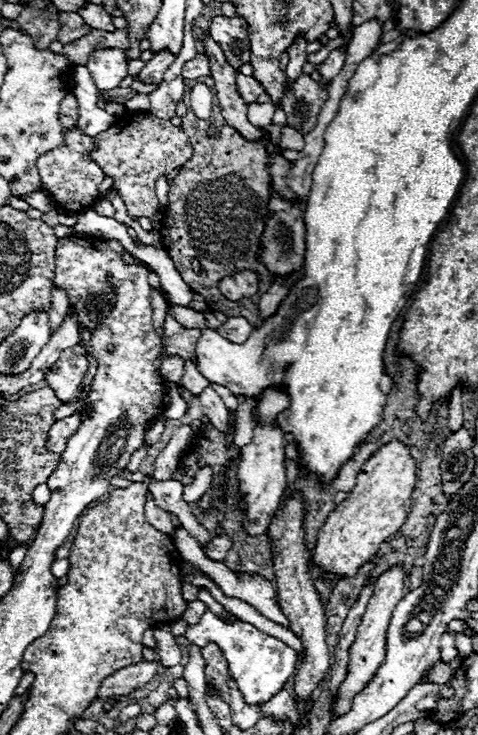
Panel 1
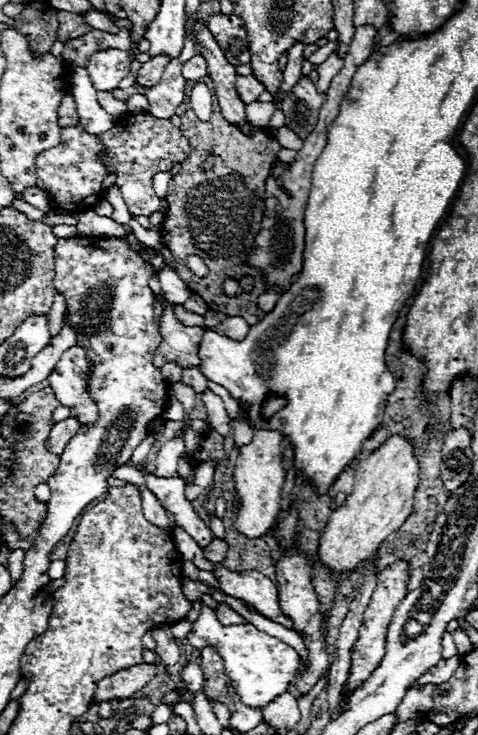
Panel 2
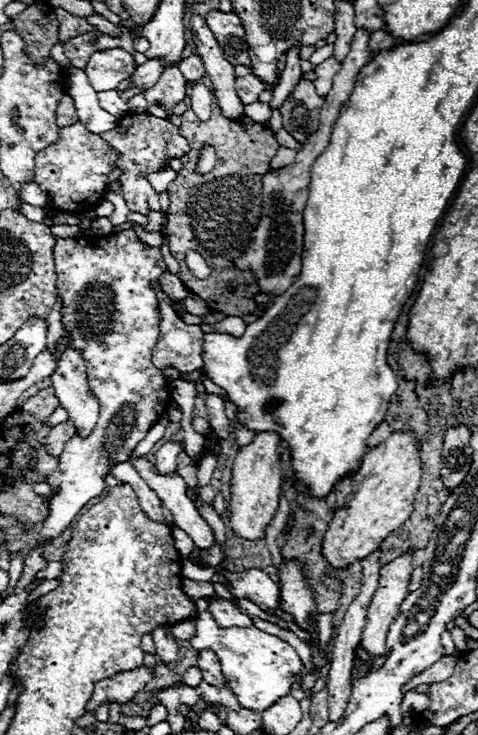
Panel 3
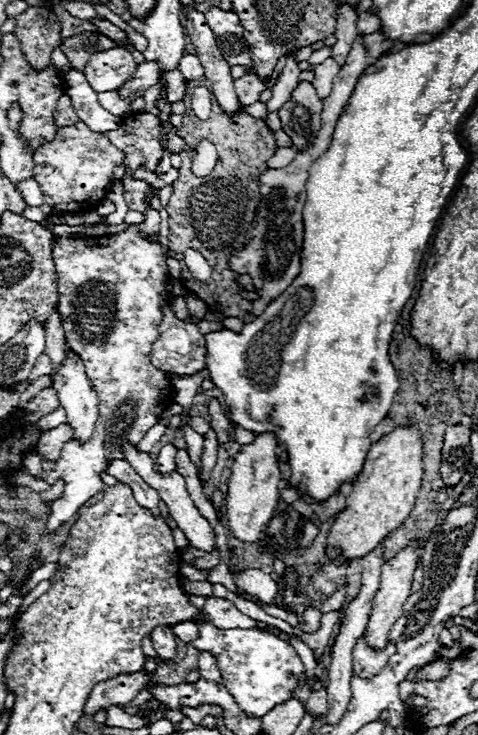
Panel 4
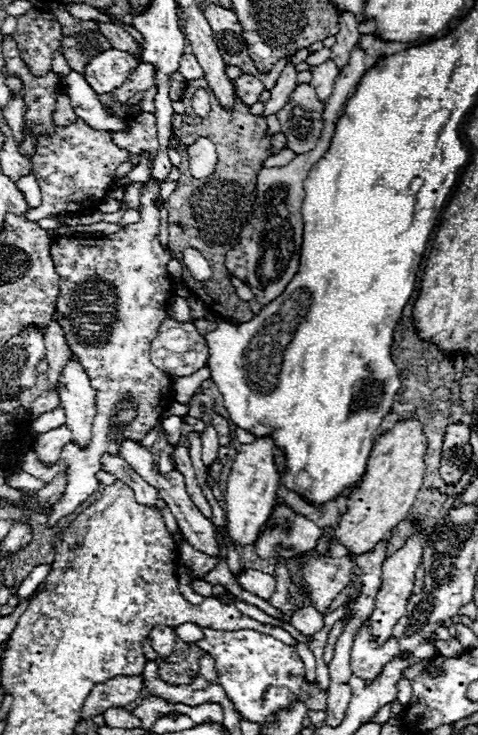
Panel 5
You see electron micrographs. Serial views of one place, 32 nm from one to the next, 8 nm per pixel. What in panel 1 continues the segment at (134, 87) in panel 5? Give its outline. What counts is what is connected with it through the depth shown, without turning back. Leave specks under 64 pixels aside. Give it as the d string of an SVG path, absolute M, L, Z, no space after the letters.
M162 50L162 52L154 54L154 58L148 60L146 66L140 70L140 80L146 82L146 84L160 84L166 68L168 68L174 60L176 60L176 56L170 54L168 50Z

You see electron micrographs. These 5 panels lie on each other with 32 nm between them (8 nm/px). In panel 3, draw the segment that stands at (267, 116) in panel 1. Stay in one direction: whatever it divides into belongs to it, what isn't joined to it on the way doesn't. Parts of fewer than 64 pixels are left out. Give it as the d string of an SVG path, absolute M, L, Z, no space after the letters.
M260 101L244 106L244 113L246 116L250 117L255 122L265 125L267 124L272 111L269 103L263 103Z

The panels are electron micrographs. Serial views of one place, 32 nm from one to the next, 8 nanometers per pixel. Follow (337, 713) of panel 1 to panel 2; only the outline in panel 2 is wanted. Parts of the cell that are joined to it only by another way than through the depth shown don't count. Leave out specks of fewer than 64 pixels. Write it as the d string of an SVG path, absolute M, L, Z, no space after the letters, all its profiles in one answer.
M398 560L394 562L392 566L388 566L386 570L382 570L378 574L378 586L372 594L372 600L370 600L370 606L366 608L366 618L364 618L364 624L362 624L362 630L358 632L358 642L354 644L354 650L352 650L352 662L350 662L350 682L346 682L346 702L342 704L342 712L348 710L348 700L350 696L354 694L354 690L366 682L366 678L370 678L370 674L380 666L382 658L384 658L384 644L386 644L386 632L388 632L388 626L392 622L392 616L394 616L394 610L396 606L402 602L402 598L406 596L408 588L406 588L406 582L410 578L410 568L404 560Z

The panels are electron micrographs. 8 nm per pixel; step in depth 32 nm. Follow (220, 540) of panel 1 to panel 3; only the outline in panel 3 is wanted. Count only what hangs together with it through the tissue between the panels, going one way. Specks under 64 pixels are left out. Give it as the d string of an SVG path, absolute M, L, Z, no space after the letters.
M214 542L214 546L210 550L202 550L200 556L208 566L218 566L222 562L222 558L224 558L224 548L218 542Z

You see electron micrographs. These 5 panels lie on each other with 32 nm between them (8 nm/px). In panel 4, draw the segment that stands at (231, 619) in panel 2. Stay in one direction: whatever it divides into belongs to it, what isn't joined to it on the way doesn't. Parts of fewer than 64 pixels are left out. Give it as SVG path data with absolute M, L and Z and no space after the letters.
M208 598L206 610L208 618L216 628L254 628L256 620L242 614L230 600L224 598Z

